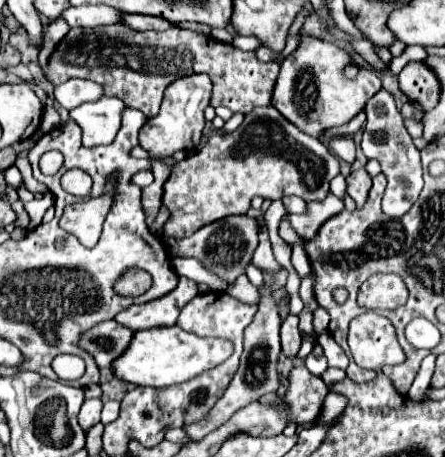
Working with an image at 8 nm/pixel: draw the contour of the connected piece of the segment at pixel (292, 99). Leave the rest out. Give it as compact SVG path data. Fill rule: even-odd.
M301 33L299 47L291 51L281 63L281 71L273 91L273 107L295 127L313 137L319 137L319 133L329 127L351 121L381 89L381 79L363 65L357 65L359 75L355 79L349 79L345 75L345 67L349 65L357 63L345 49L317 39L309 33Z

